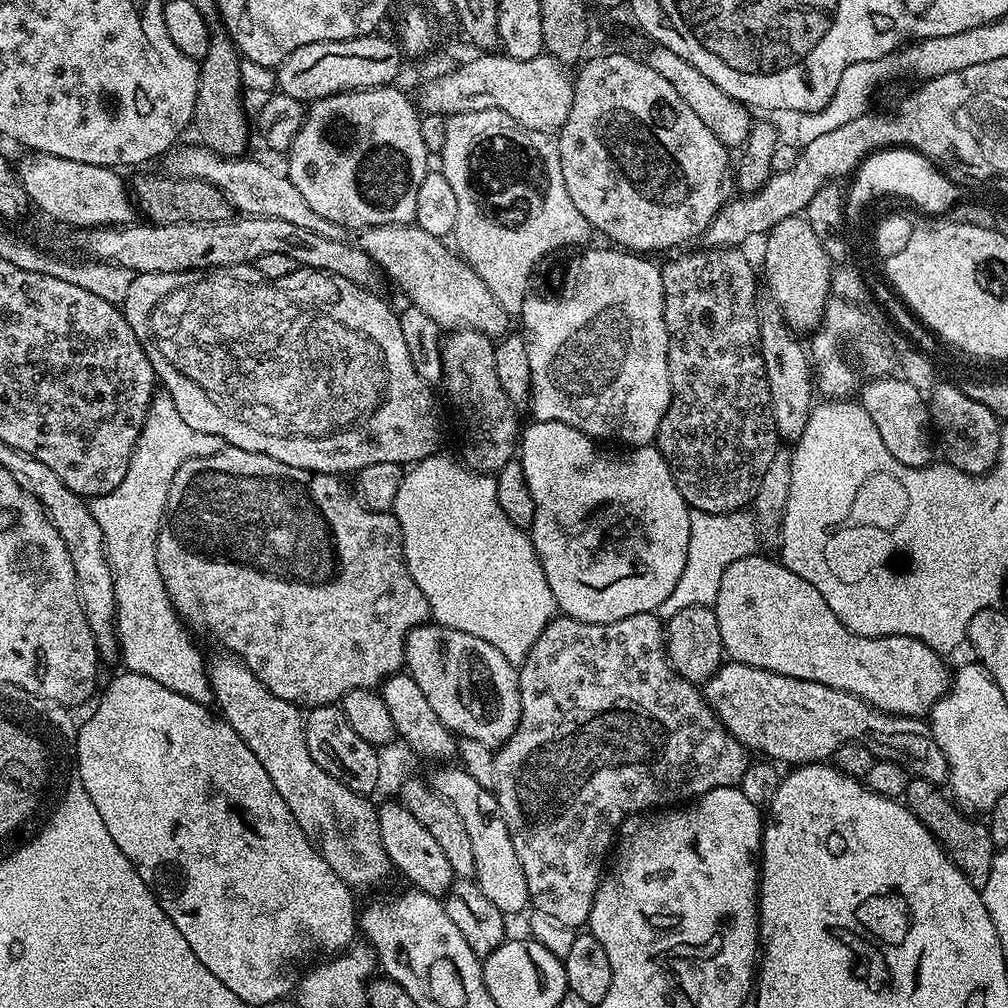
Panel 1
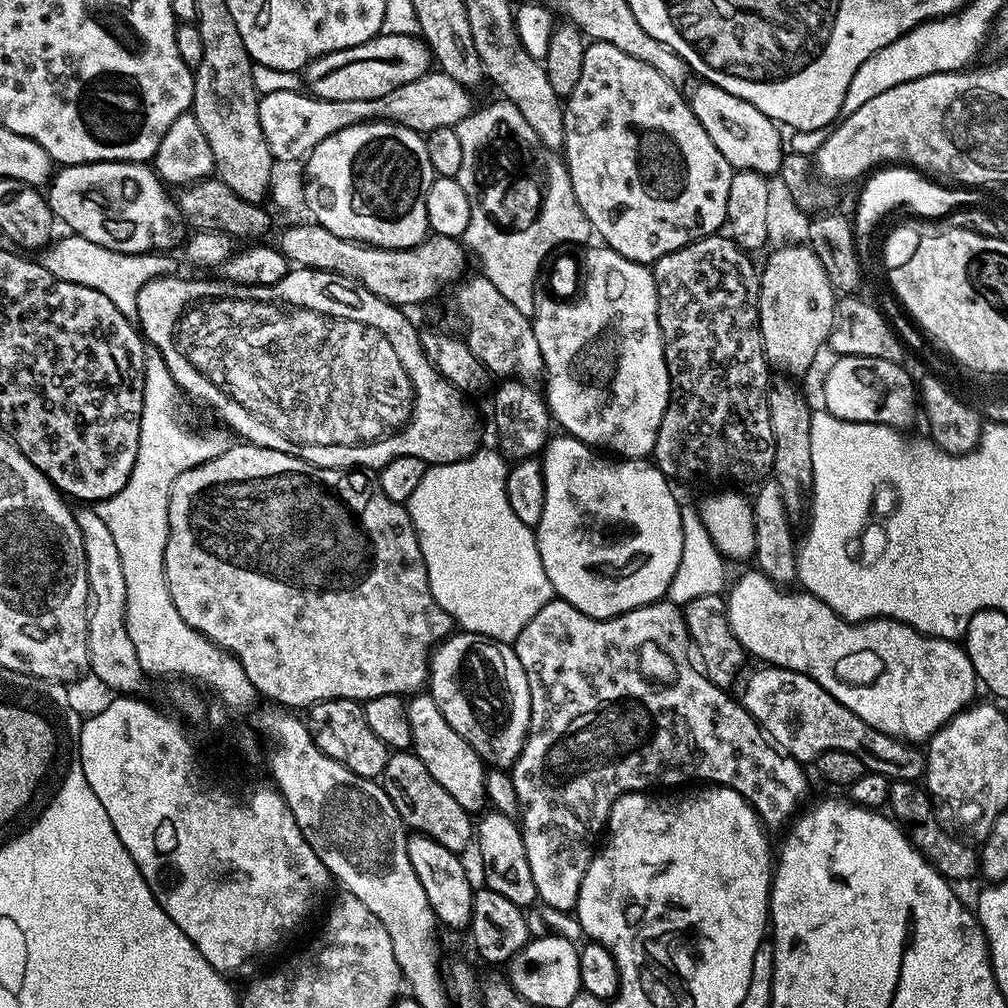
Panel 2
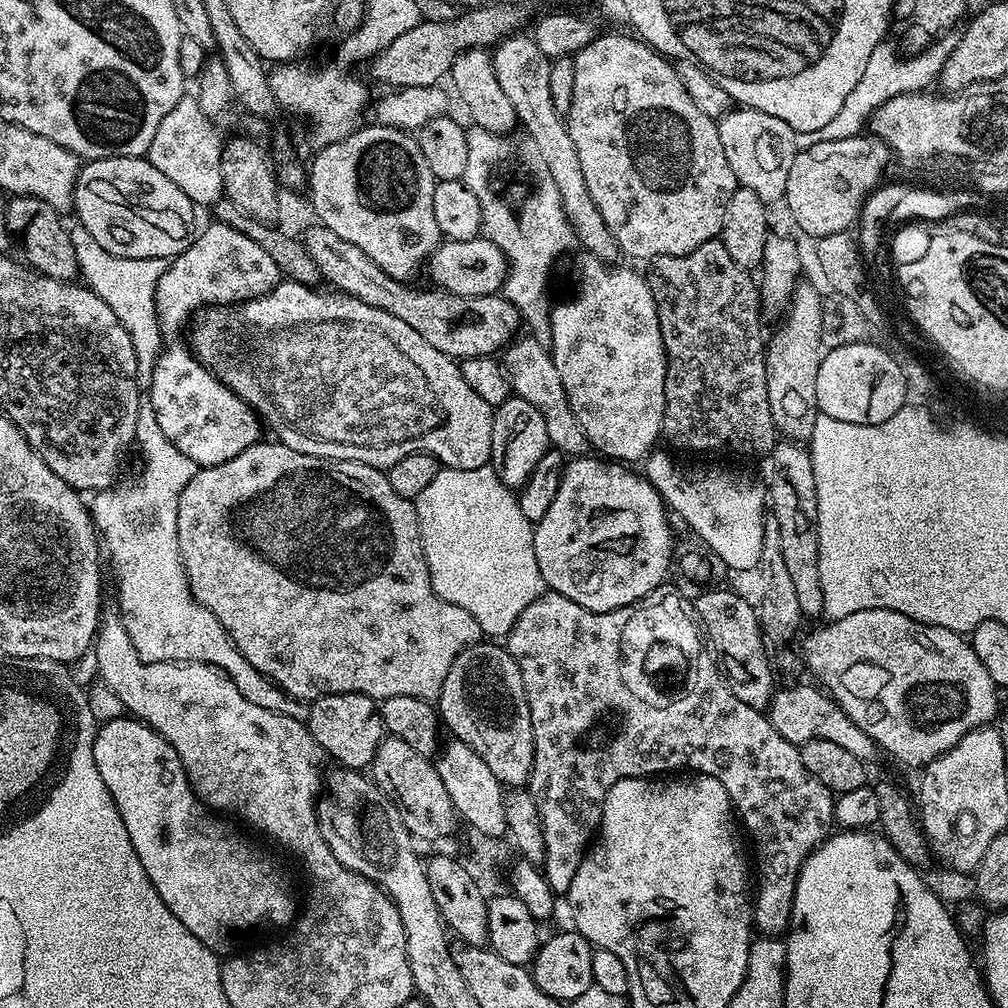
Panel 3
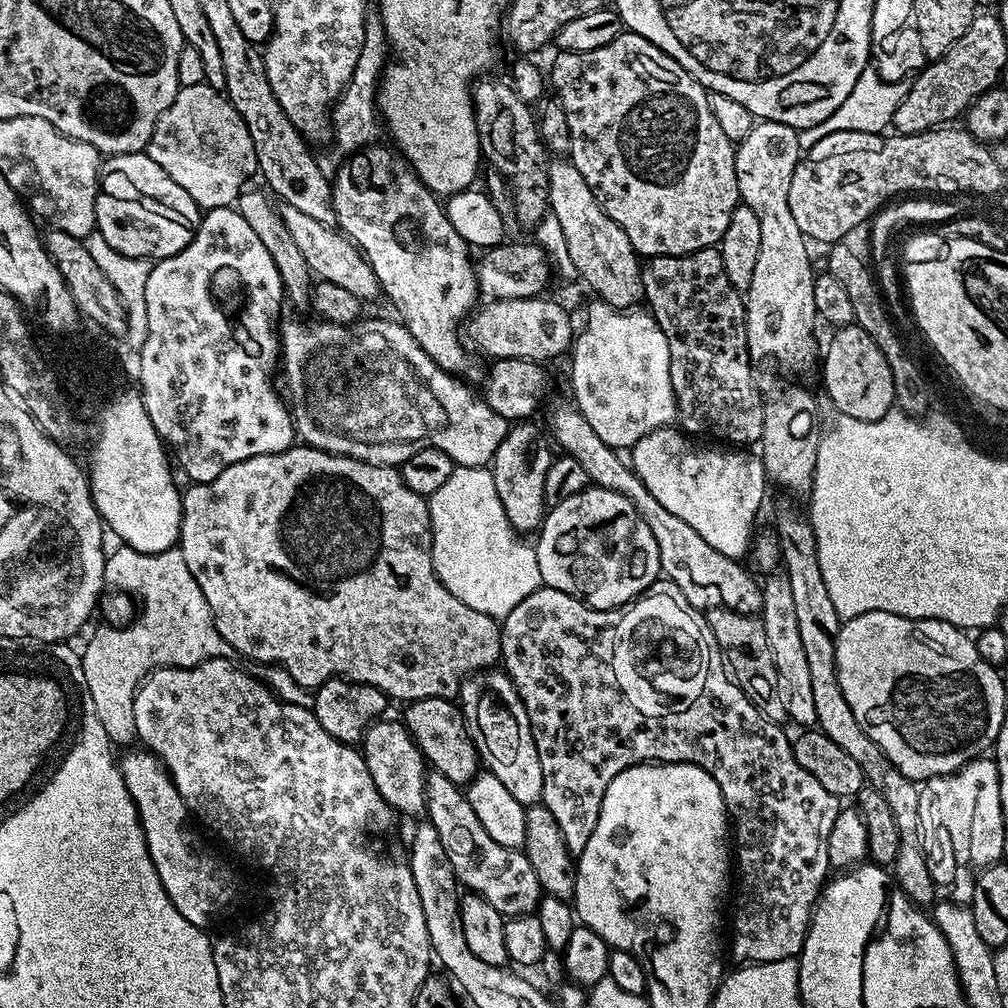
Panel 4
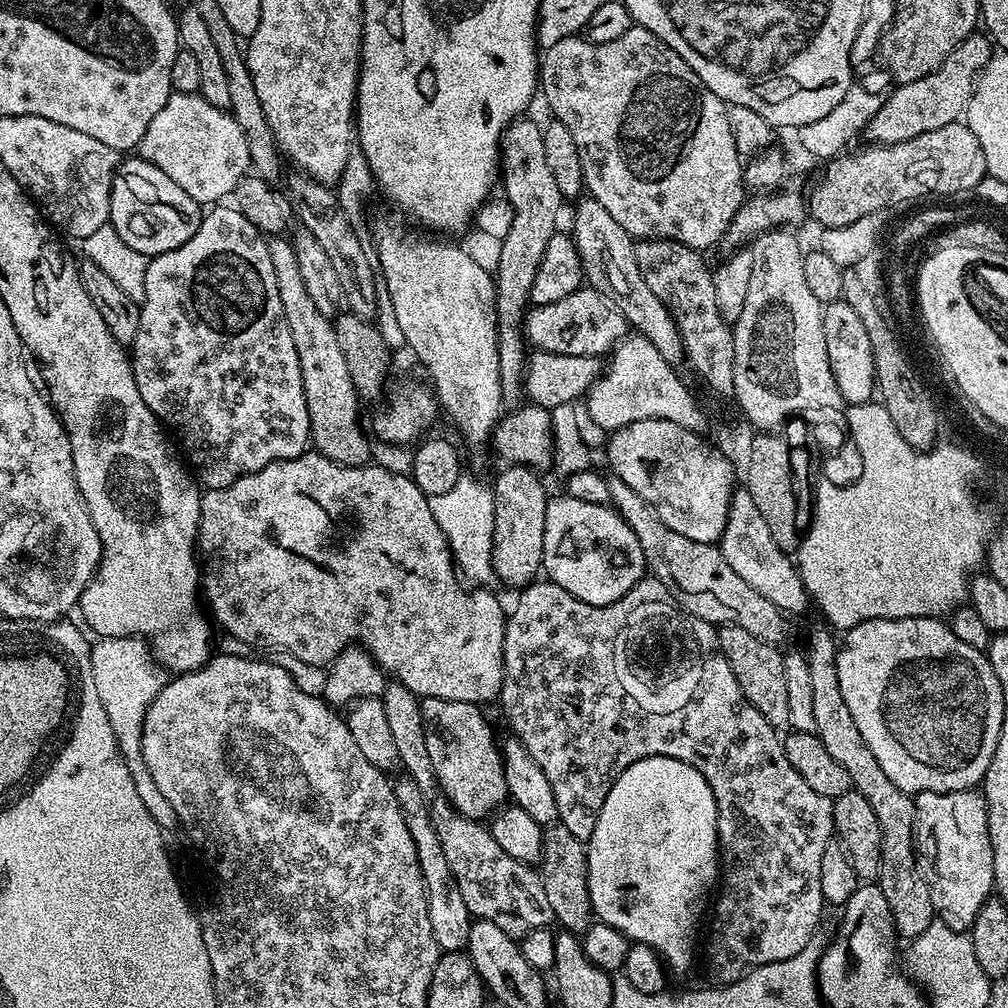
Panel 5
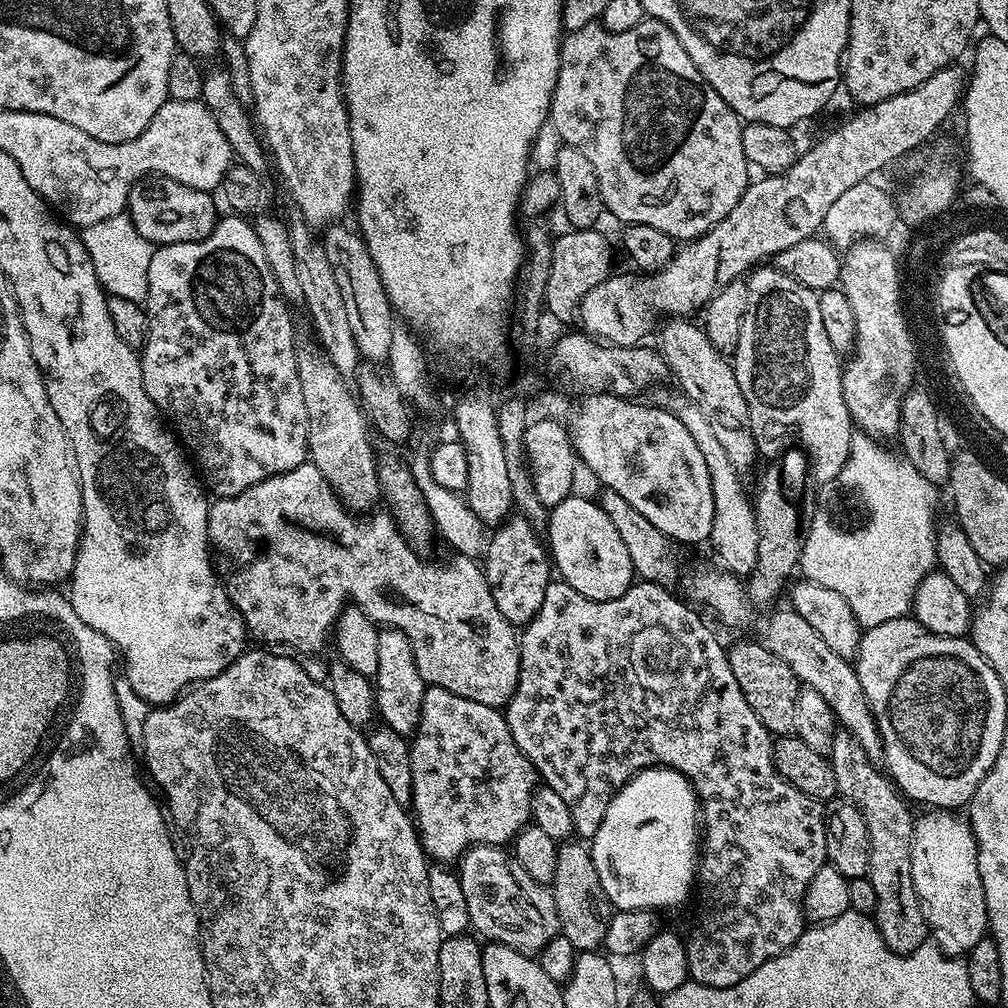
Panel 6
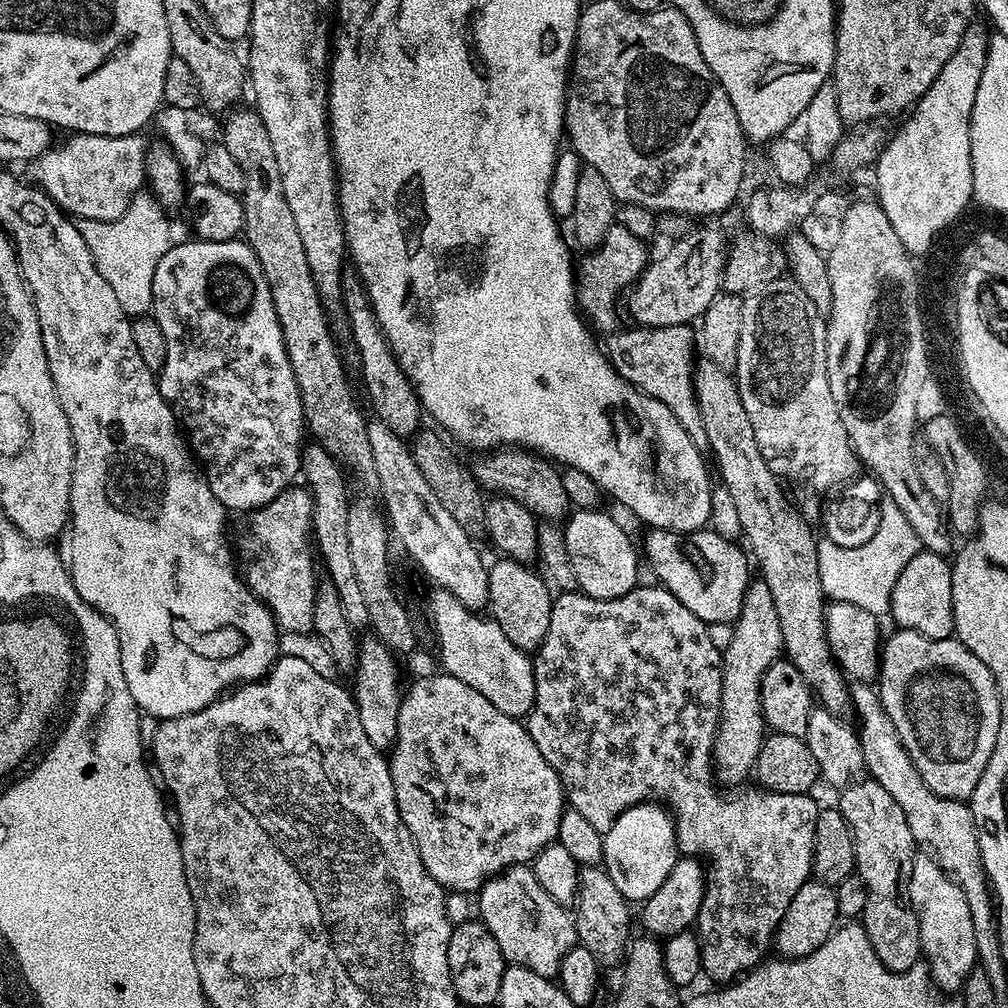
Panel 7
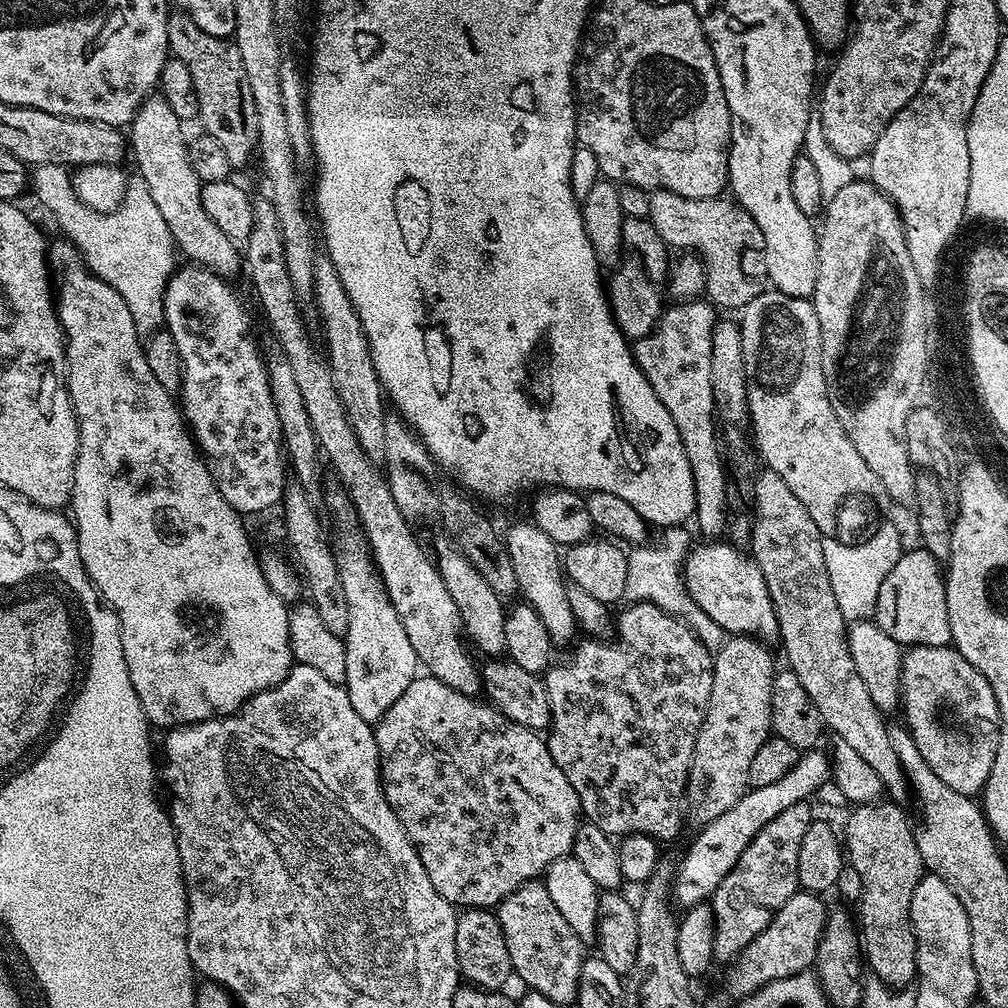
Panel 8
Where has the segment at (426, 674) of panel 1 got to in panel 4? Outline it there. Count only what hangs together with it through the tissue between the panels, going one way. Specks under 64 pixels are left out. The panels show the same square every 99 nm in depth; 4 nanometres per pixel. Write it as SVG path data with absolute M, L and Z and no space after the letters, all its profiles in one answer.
M485 670L461 680L458 707L468 736L476 747L477 757L488 763L485 764L487 771L492 772L502 786L506 786L506 791L519 804L541 803L544 779L542 762L538 762L538 746L534 746L526 706L522 706L522 698L507 672Z

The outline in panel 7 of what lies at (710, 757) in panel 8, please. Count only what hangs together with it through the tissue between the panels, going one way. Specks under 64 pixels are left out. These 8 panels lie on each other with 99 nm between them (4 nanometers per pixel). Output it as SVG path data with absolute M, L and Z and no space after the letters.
M763 578L749 583L740 617L732 624L733 637L722 651L722 698L720 699L720 725L712 747L714 776L721 785L740 786L747 776L753 775L758 750L764 745L766 725L762 714L760 687L766 670L784 652L782 626L778 622L778 610L774 610L774 598L770 586Z

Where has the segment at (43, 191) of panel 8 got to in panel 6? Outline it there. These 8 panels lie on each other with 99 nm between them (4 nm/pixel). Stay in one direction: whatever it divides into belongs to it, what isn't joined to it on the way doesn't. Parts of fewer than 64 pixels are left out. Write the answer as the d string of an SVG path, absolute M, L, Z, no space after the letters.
M127 214L111 216L94 226L83 229L82 239L90 262L94 262L94 274L108 296L126 298L135 304L144 304L148 299L148 279L150 278L150 258L154 246L134 226Z

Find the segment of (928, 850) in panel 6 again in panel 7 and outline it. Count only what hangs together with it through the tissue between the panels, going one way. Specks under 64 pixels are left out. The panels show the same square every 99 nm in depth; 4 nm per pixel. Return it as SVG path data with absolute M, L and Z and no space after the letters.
M928 854L917 855L913 862L908 893L918 918L920 950L932 973L932 983L945 994L959 993L978 964L974 918L970 916L966 894L940 869L940 863Z

